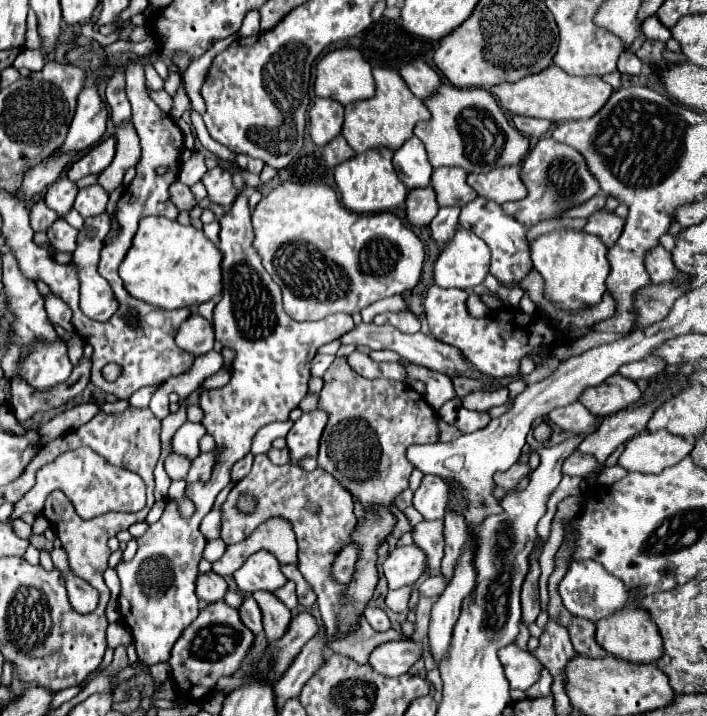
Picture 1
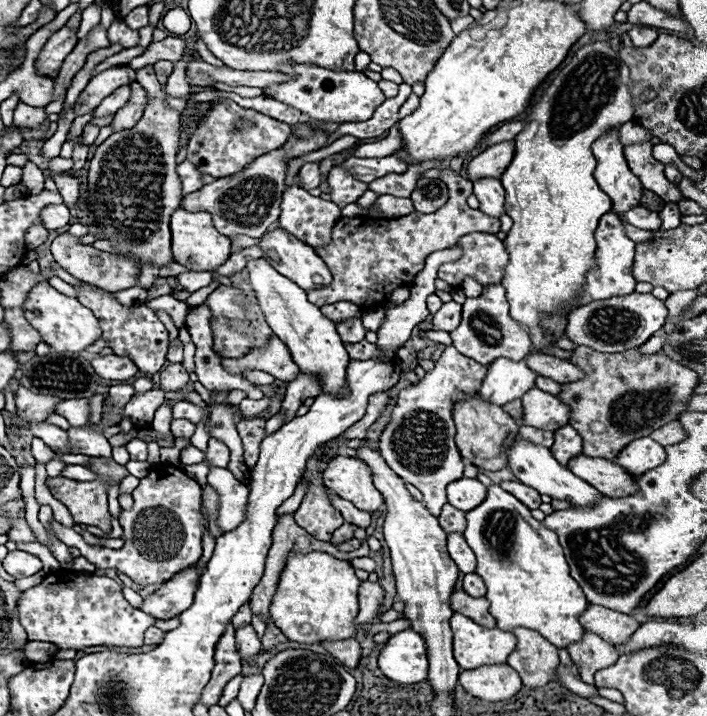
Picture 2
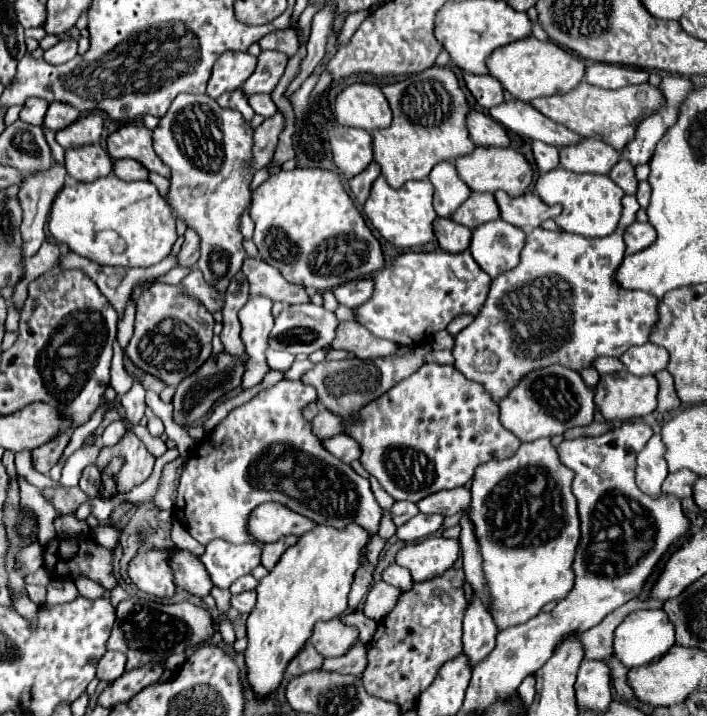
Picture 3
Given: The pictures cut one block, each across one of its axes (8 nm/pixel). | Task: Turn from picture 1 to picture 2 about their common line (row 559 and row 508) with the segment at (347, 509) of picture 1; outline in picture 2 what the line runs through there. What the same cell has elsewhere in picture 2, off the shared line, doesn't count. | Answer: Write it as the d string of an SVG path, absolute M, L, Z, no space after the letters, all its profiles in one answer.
M320 448L306 462L306 468L302 470L302 478L308 480L308 488L300 508L294 512L296 524L304 528L308 534L312 534L314 538L324 542L328 542L332 532L344 524L342 514L330 504L330 498L326 494L326 486L322 480L322 472L328 462L330 460L324 458Z

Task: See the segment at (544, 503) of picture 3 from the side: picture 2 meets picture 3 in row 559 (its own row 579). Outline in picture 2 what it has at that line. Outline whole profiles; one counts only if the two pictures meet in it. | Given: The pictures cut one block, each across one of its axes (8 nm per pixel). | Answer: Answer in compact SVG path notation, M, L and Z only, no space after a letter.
M498 484L490 486L488 498L478 508L470 510L466 514L466 520L468 526L464 530L464 536L470 548L476 552L476 574L484 580L488 588L486 598L490 600L490 614L498 620L498 628L504 632L512 632L514 628L534 630L556 648L568 648L570 644L582 642L586 630L582 628L578 618L586 610L588 600L584 598L578 582L570 576L570 568L562 554L558 534L548 530L542 522L536 522L530 516L530 510L520 500L502 490Z

